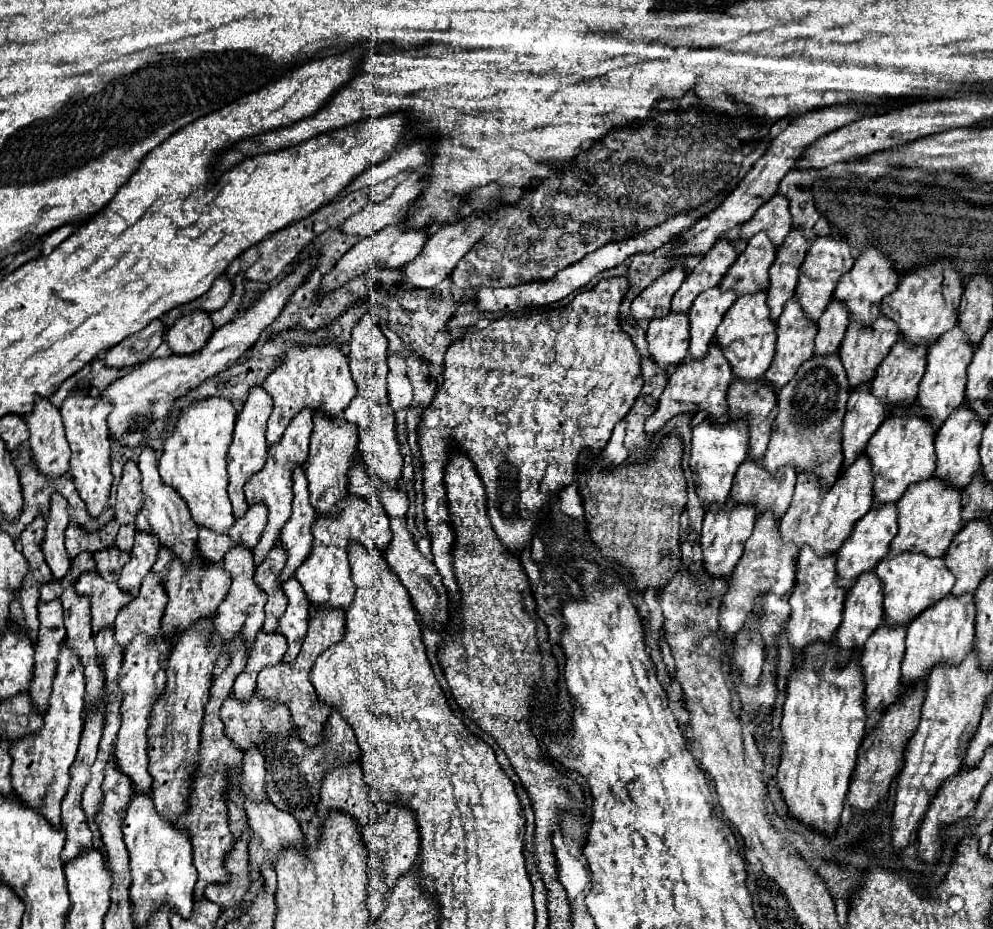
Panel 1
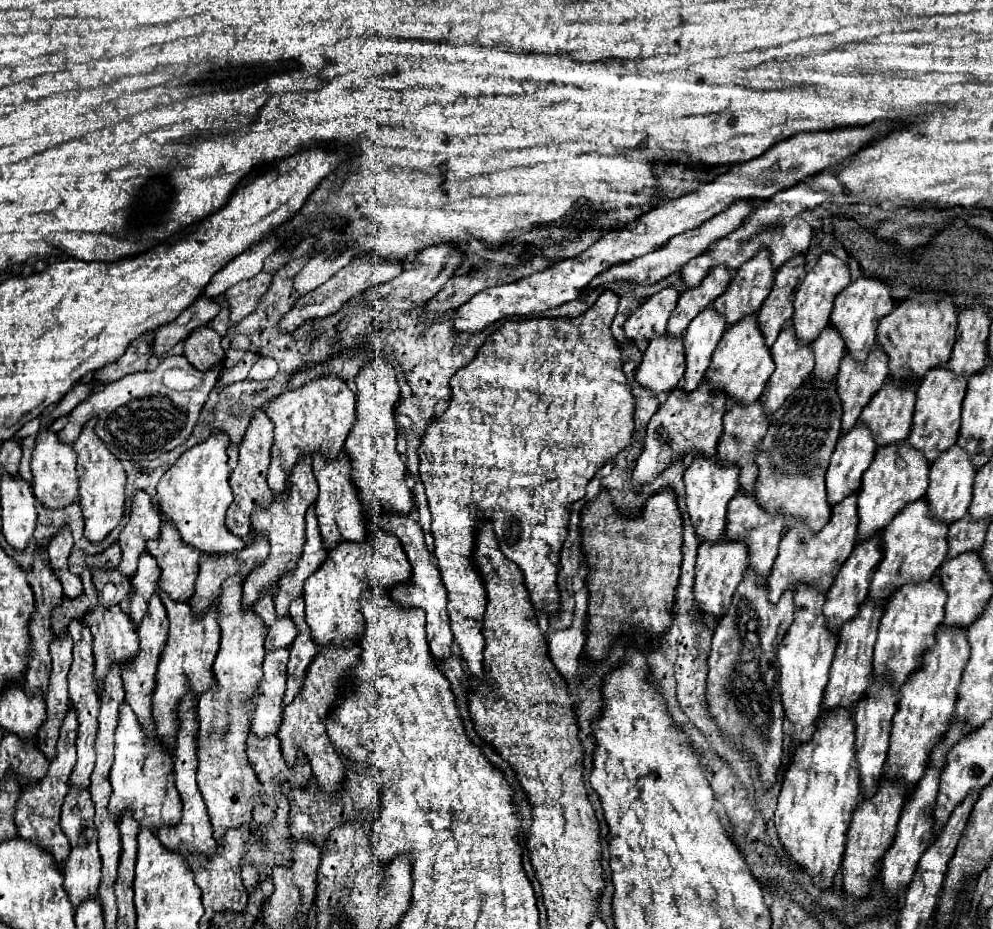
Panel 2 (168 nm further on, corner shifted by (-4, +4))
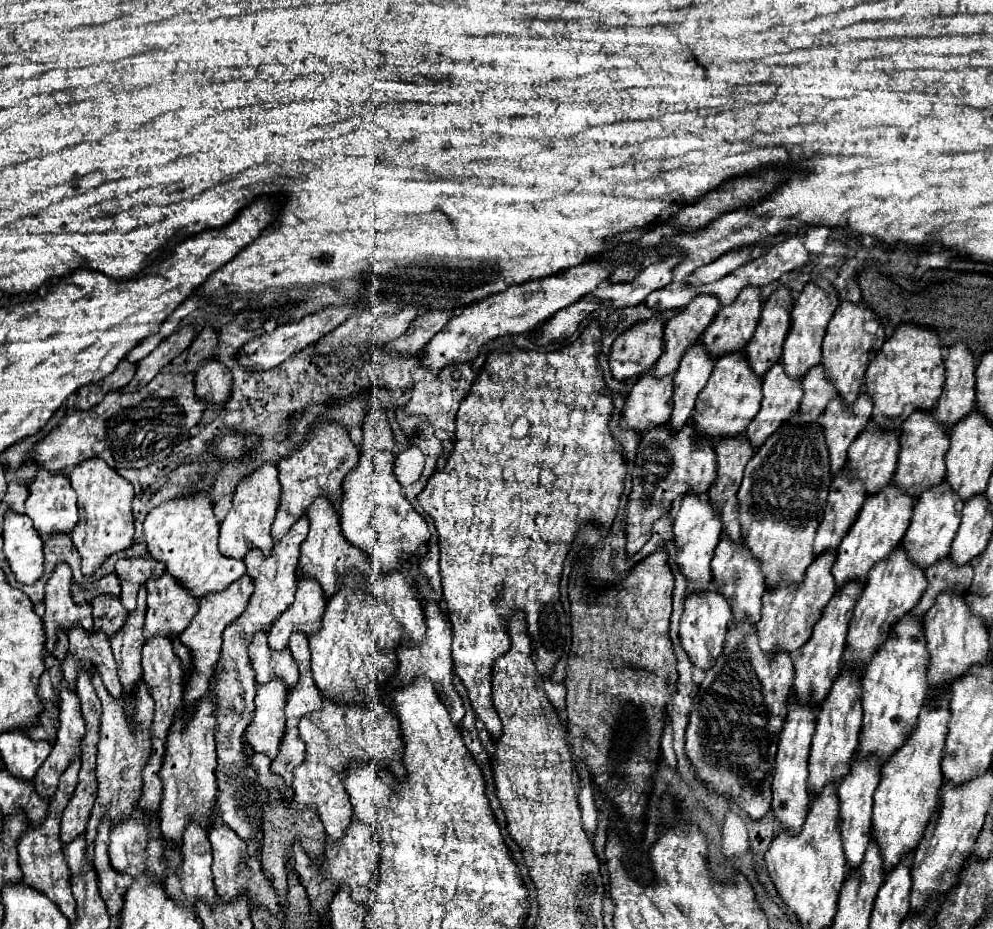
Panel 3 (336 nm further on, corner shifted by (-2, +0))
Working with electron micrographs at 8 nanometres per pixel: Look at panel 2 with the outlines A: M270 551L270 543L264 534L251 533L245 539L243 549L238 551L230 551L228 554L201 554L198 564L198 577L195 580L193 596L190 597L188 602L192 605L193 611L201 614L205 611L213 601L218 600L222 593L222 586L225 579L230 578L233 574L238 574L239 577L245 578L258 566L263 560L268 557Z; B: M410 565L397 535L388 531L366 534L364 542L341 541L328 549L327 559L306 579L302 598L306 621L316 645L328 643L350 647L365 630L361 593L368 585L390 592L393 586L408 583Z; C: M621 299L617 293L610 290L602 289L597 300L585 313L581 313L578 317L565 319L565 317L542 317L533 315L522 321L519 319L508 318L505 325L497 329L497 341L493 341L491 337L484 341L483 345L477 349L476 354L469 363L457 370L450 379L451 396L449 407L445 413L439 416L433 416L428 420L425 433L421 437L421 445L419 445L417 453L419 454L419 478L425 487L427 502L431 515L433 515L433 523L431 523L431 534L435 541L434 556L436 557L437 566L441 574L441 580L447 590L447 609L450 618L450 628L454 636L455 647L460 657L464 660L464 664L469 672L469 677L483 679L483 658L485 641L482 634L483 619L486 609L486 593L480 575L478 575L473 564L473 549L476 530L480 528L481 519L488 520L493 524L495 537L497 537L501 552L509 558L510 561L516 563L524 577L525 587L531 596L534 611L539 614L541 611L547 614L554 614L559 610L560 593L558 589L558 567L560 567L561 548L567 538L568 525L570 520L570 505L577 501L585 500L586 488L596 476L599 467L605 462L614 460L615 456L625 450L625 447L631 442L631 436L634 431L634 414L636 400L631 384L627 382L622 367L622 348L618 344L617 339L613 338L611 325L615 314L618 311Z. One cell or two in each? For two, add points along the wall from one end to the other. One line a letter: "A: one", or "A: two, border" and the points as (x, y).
A: one
B: one
C: one

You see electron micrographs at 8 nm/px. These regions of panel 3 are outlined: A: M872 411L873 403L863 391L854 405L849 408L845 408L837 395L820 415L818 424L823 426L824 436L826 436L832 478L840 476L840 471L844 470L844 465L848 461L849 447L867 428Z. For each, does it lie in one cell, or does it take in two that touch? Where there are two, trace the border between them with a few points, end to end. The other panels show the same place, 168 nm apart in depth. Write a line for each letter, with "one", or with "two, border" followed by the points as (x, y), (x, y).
A: one

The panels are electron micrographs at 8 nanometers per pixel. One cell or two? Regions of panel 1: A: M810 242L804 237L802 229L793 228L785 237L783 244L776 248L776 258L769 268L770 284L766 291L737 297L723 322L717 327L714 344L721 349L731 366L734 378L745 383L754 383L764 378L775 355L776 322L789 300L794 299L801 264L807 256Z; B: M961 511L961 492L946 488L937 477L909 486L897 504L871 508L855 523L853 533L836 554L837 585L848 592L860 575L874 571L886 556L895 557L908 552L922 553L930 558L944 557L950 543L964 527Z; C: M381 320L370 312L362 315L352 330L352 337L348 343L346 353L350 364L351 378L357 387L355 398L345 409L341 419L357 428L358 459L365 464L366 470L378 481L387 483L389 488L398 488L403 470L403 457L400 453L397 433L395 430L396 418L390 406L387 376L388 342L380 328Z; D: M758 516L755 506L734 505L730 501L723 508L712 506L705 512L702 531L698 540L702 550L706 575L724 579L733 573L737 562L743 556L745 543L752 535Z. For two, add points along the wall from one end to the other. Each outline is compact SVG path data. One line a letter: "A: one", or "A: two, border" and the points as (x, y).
A: two, border (766, 291), (765, 302), (769, 310), (769, 317), (775, 322)
B: two, border (896, 504), (897, 530), (890, 540), (888, 555)
C: one
D: one

